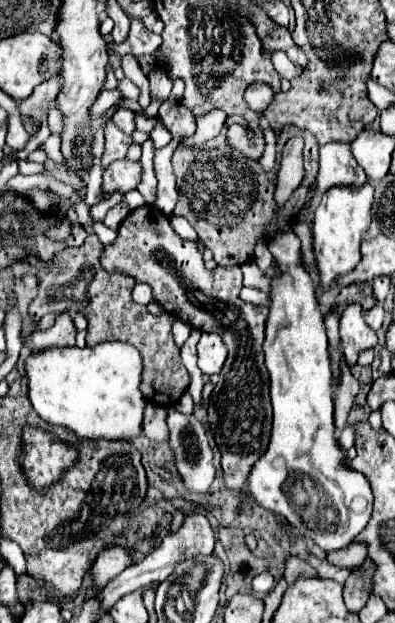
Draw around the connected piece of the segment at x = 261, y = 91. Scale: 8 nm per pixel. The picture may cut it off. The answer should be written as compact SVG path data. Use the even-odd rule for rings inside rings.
M260 82L250 84L250 86L246 88L246 92L244 92L246 104L248 104L254 112L258 112L258 114L262 114L262 112L270 106L272 98L274 98L272 88L268 88L268 84L260 84Z

